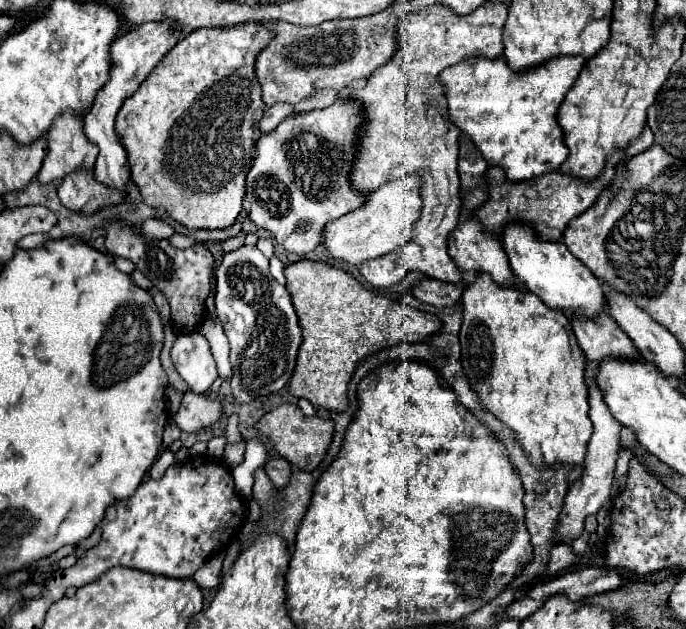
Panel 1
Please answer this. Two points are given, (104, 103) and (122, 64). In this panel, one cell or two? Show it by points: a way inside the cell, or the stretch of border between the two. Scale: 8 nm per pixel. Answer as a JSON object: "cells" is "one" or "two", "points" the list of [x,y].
{"cells":"one","points":[[119,83]]}

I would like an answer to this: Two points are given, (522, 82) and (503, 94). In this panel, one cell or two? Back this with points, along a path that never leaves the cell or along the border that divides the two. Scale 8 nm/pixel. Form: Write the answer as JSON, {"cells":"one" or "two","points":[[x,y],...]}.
{"cells":"one","points":[[513,91]]}

